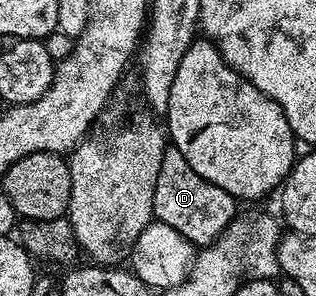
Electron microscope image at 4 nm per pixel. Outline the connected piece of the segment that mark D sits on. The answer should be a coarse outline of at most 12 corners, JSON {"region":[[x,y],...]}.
{"region":[[165,147],[153,217],[211,244],[238,201]]}

